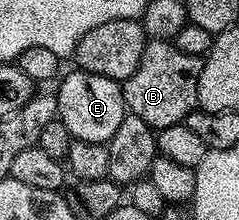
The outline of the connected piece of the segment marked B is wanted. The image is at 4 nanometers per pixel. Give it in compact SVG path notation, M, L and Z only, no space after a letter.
M148 40L141 63L137 63L137 71L122 82L126 112L137 115L137 119L145 119L145 123L156 131L184 124L187 116L199 104L197 83L201 79L203 62L204 58L177 51L172 42Z

